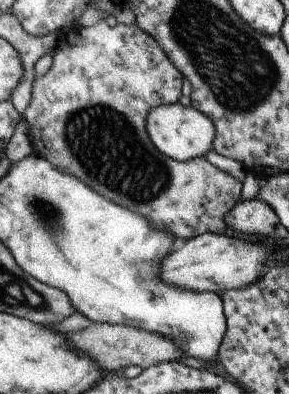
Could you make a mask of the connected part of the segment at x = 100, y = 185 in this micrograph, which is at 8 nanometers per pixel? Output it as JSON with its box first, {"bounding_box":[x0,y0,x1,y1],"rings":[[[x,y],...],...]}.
{"bounding_box":[22,20,242,240],"rings":[[[98,20],[89,27],[69,26],[57,39],[48,71],[46,71],[44,75],[35,76],[32,80],[30,101],[28,107],[22,113],[22,118],[25,119],[28,126],[32,153],[44,158],[58,171],[67,173],[68,175],[76,177],[78,181],[86,183],[90,189],[94,189],[94,191],[100,193],[102,197],[108,197],[112,203],[116,203],[116,205],[120,205],[120,207],[128,207],[130,211],[136,211],[136,213],[144,215],[144,219],[148,222],[151,230],[168,232],[174,240],[187,240],[204,232],[218,233],[218,231],[222,231],[225,226],[223,221],[225,213],[229,212],[234,207],[234,204],[241,199],[242,182],[216,169],[216,166],[210,165],[203,157],[194,158],[185,162],[177,162],[162,155],[153,146],[150,138],[147,137],[144,127],[145,117],[150,109],[159,105],[168,105],[179,101],[182,78],[181,73],[172,65],[172,62],[166,57],[166,54],[160,49],[160,46],[135,24],[125,25],[117,23],[114,27],[109,27],[105,20]]]}

